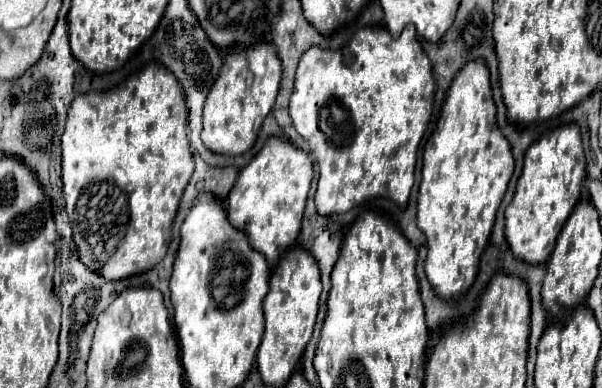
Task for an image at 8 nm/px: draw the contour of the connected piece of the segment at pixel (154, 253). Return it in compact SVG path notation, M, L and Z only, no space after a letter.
M150 63L142 73L130 77L124 85L120 85L112 91L104 91L104 93L92 91L92 93L80 95L68 111L66 129L64 129L64 135L62 135L62 183L64 183L66 211L68 211L68 217L70 217L72 231L74 231L74 243L78 247L80 261L88 269L92 269L94 273L100 273L108 281L118 281L118 279L138 275L142 271L150 271L166 255L166 249L172 241L172 221L176 217L182 193L184 193L184 189L186 189L186 185L192 177L192 171L194 171L194 159L192 159L188 139L186 139L186 117L188 117L186 113L188 113L188 107L186 107L184 91L182 91L178 79L174 79L174 75L166 67L162 67L160 63Z

